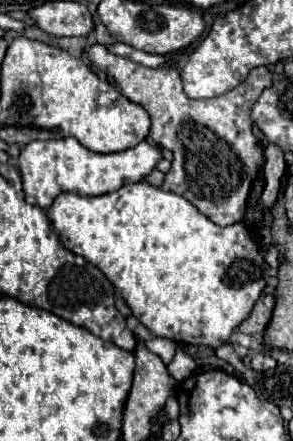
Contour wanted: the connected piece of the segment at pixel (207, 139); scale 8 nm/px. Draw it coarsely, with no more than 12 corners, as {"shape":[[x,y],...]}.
{"shape":[[101,44],[87,58],[147,110],[173,152],[161,188],[217,226],[239,222],[263,152],[253,68],[223,96],[191,100],[175,68]]}

